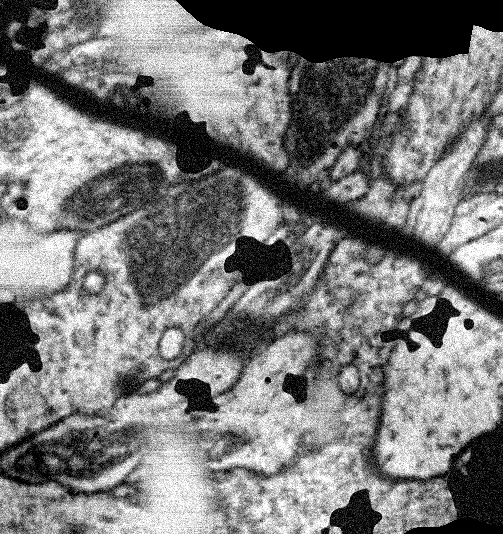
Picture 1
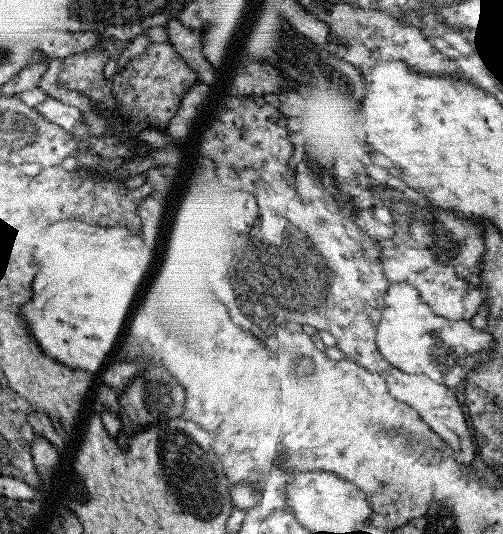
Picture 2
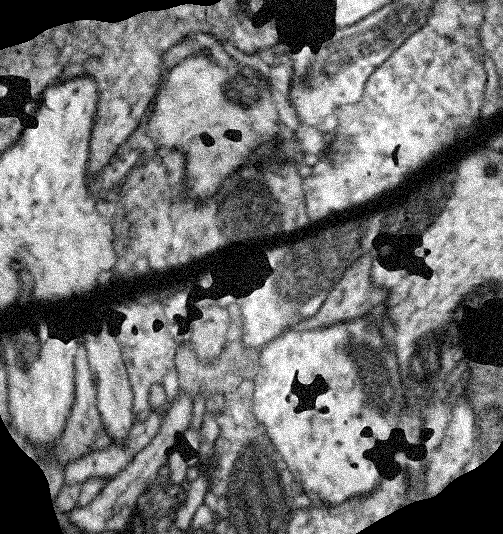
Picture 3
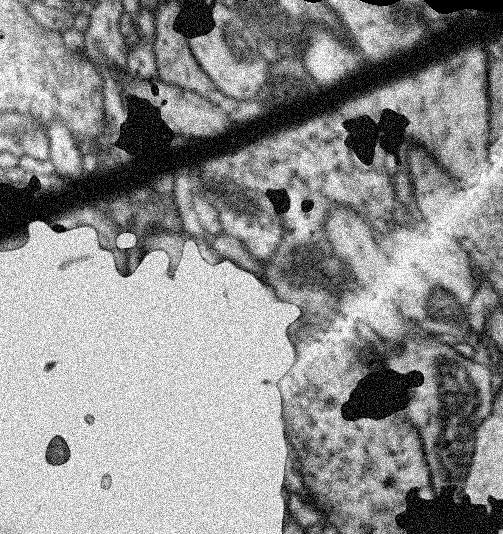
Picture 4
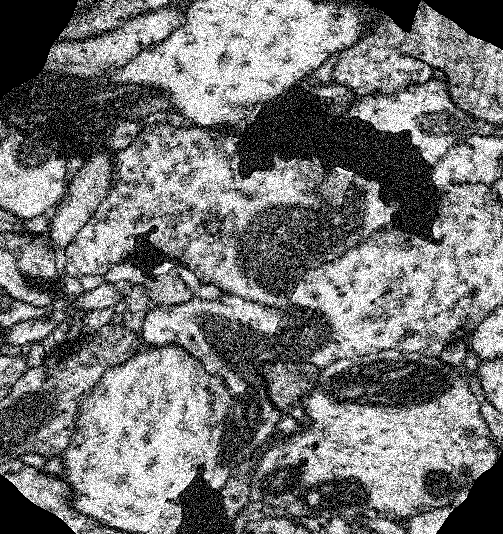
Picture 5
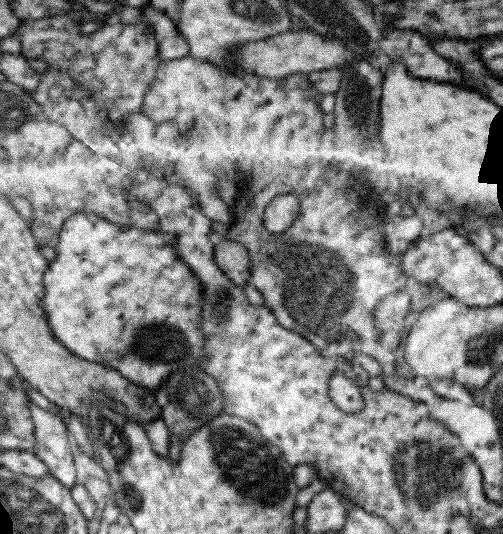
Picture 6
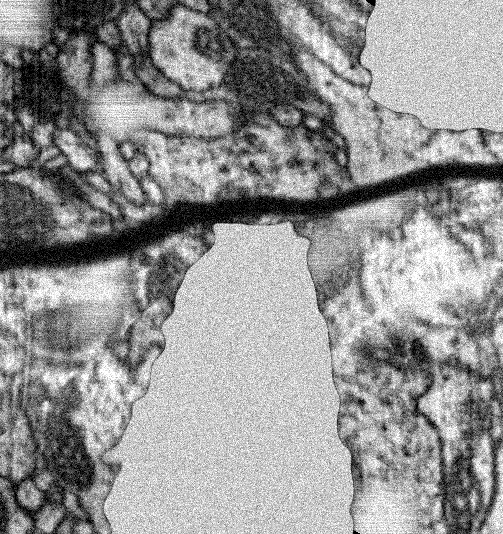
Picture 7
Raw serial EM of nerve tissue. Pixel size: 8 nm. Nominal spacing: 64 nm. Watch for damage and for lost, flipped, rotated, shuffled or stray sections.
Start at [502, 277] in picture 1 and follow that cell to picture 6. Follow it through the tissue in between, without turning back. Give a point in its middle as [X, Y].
[220, 16]

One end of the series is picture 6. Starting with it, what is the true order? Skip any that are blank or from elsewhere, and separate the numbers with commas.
6, 2, 5, 7, 3, 4, 1

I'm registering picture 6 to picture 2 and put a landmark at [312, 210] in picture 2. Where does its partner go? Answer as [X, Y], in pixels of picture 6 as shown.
[348, 226]

